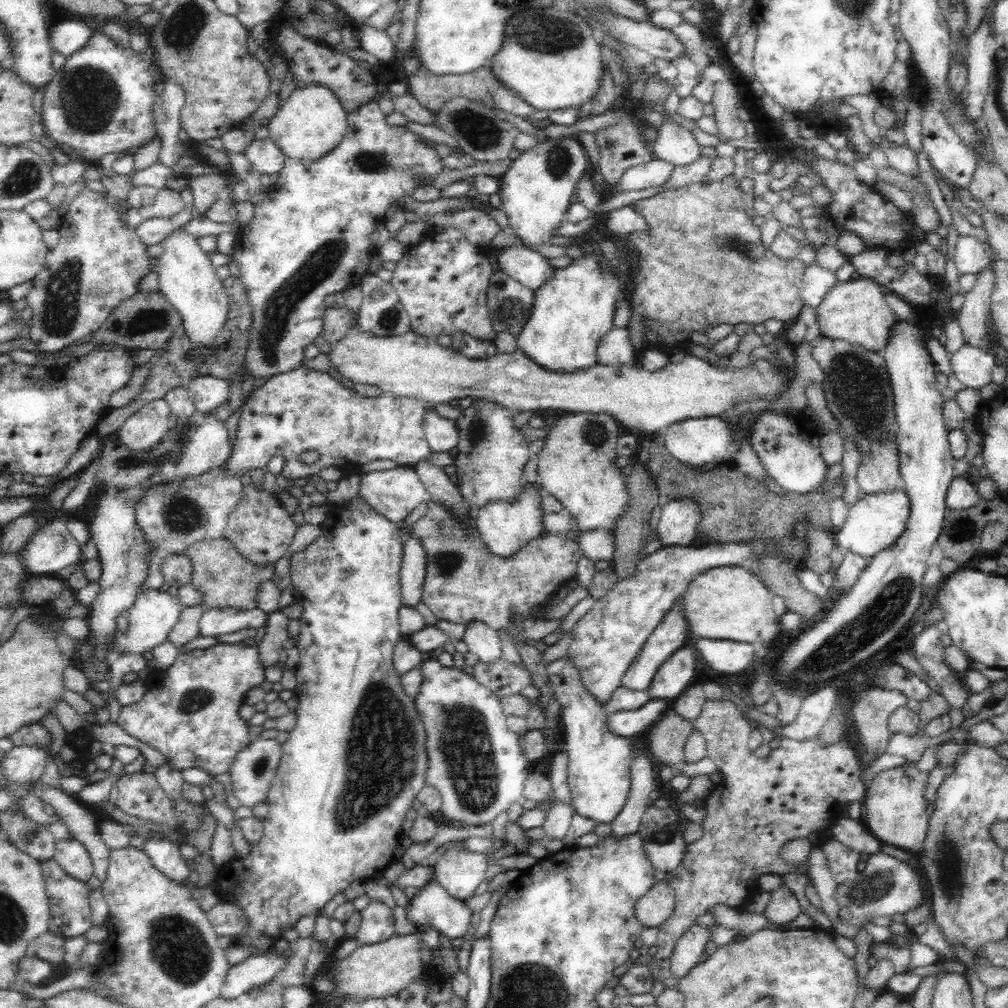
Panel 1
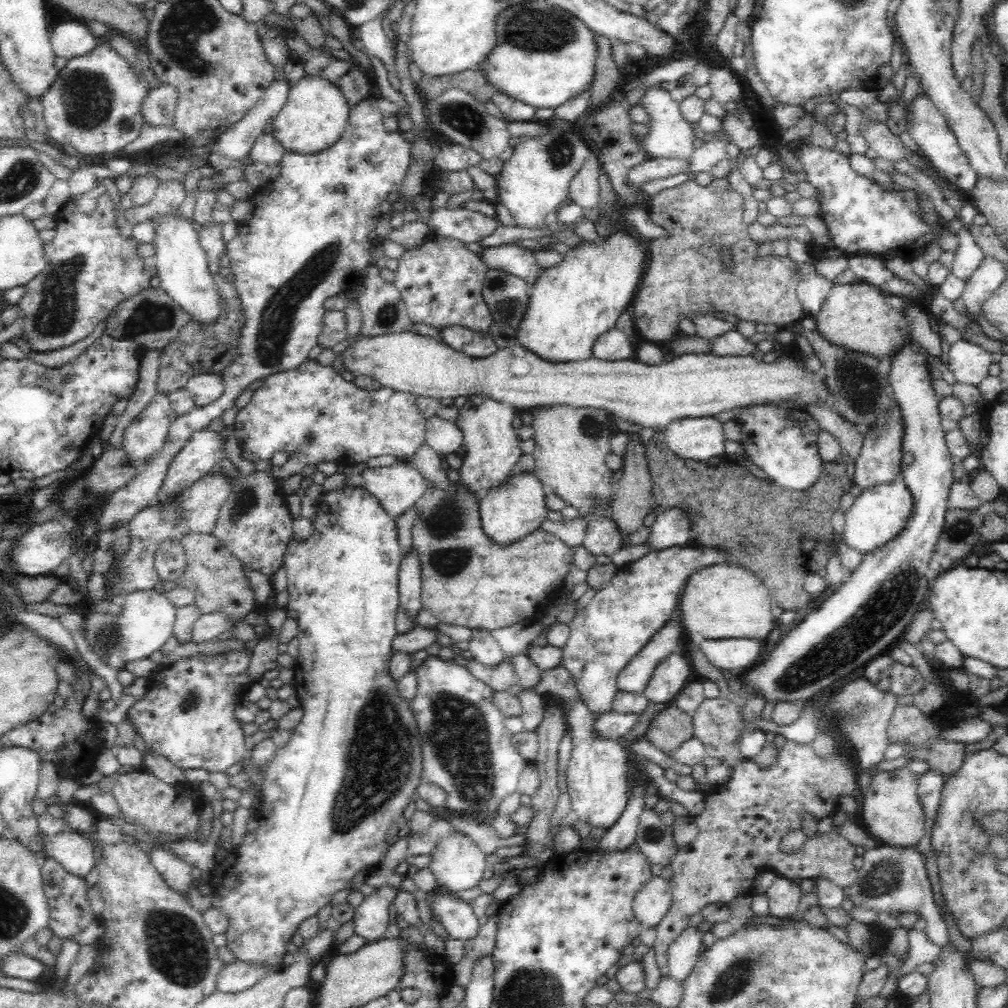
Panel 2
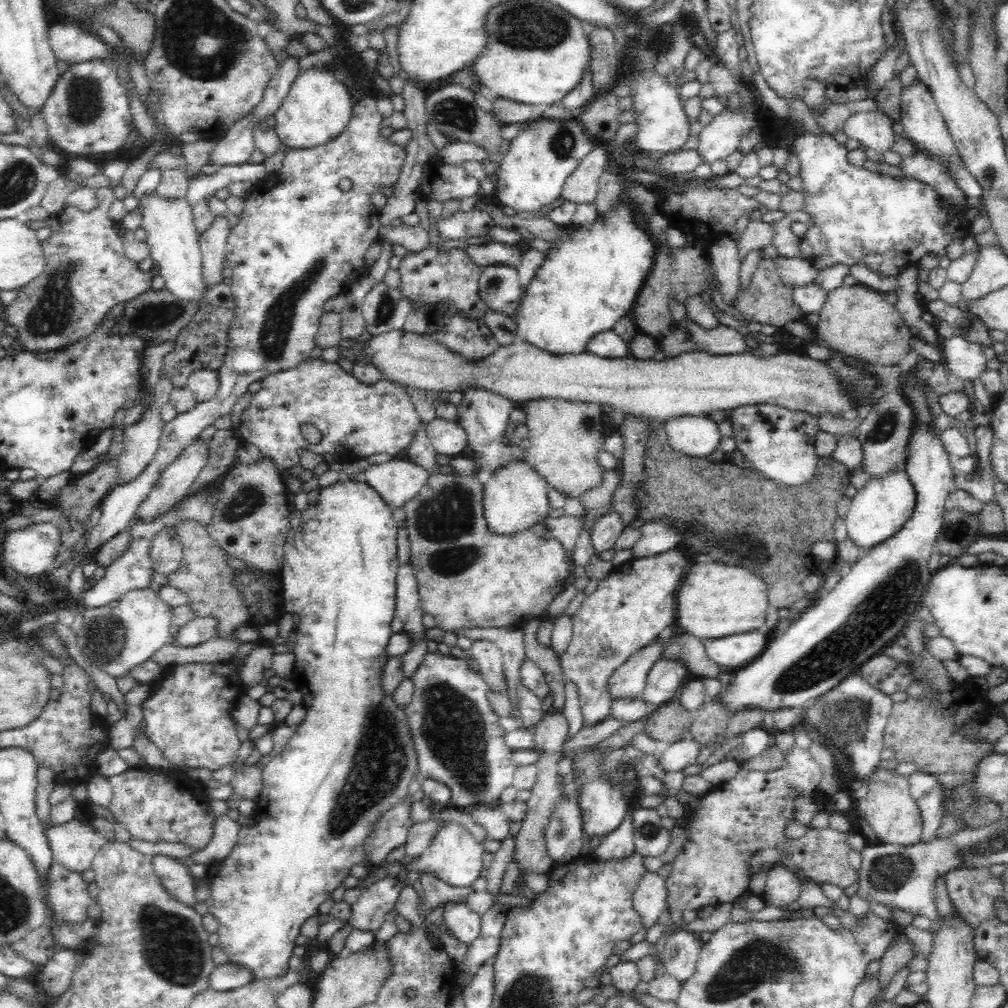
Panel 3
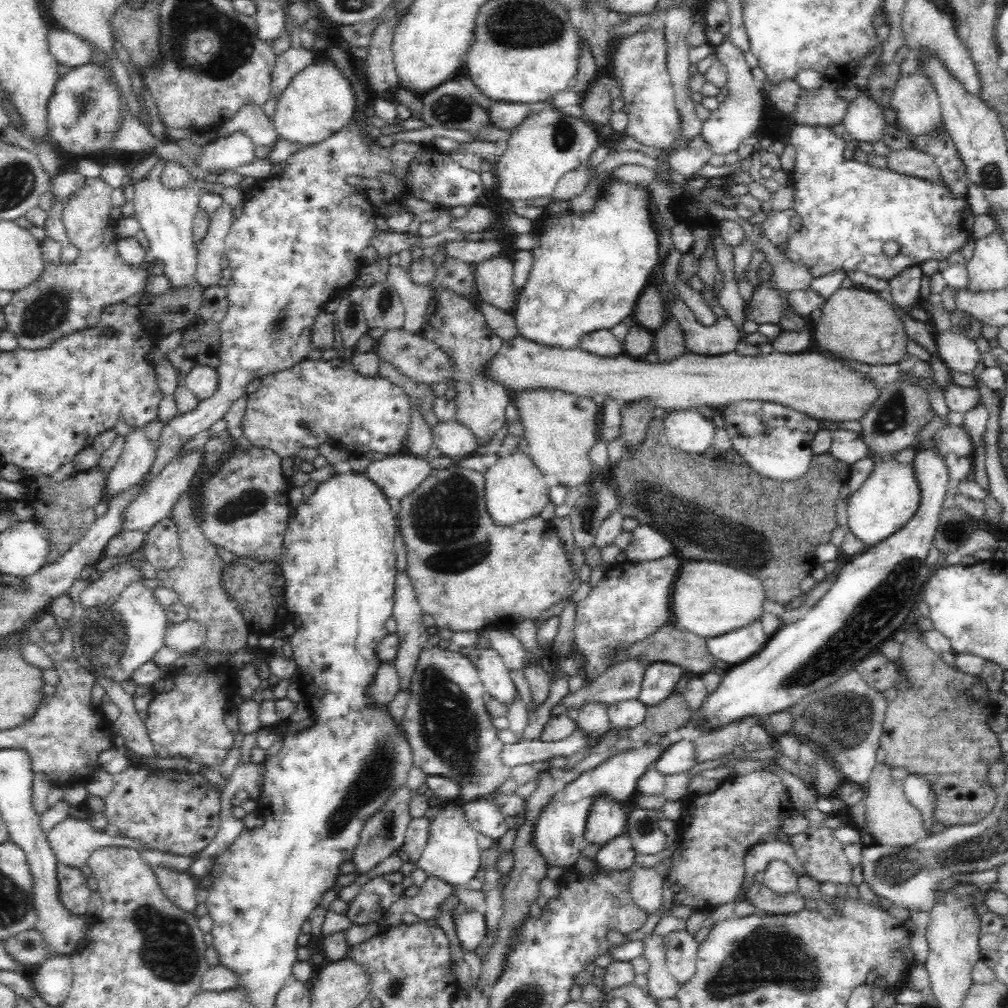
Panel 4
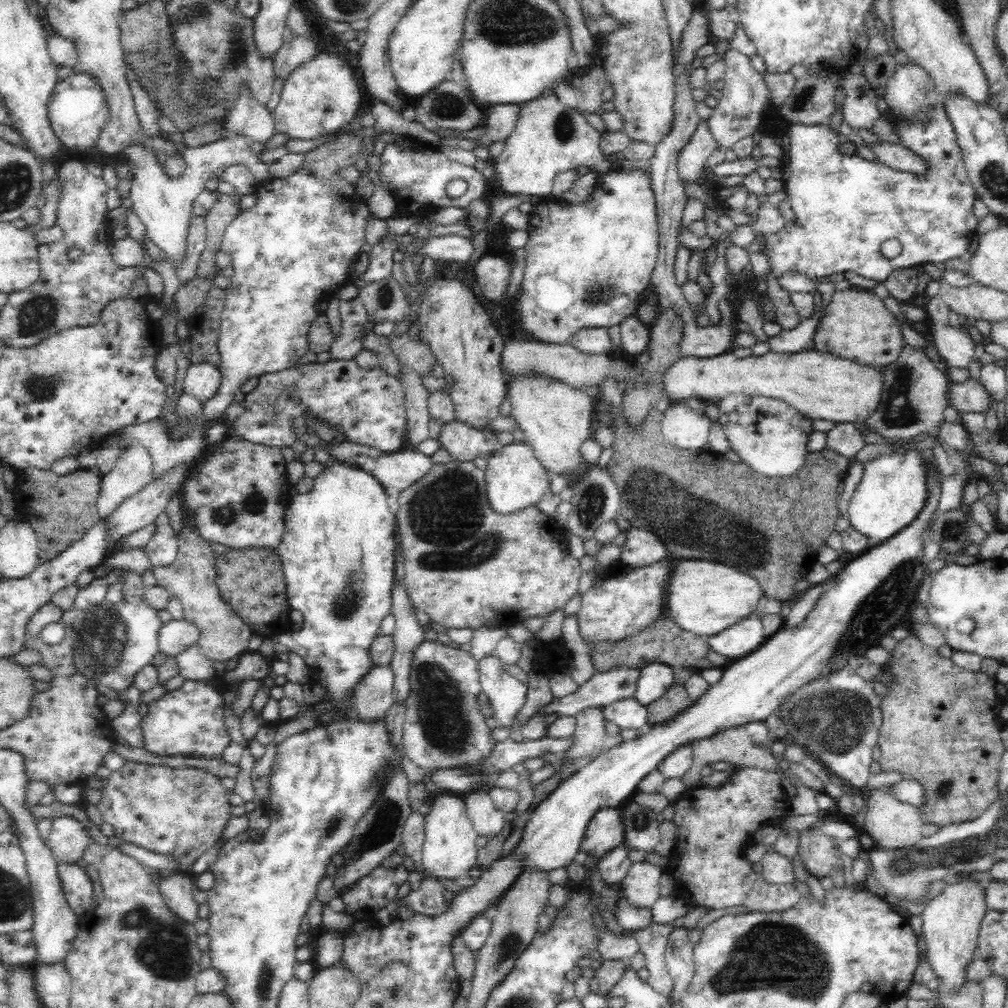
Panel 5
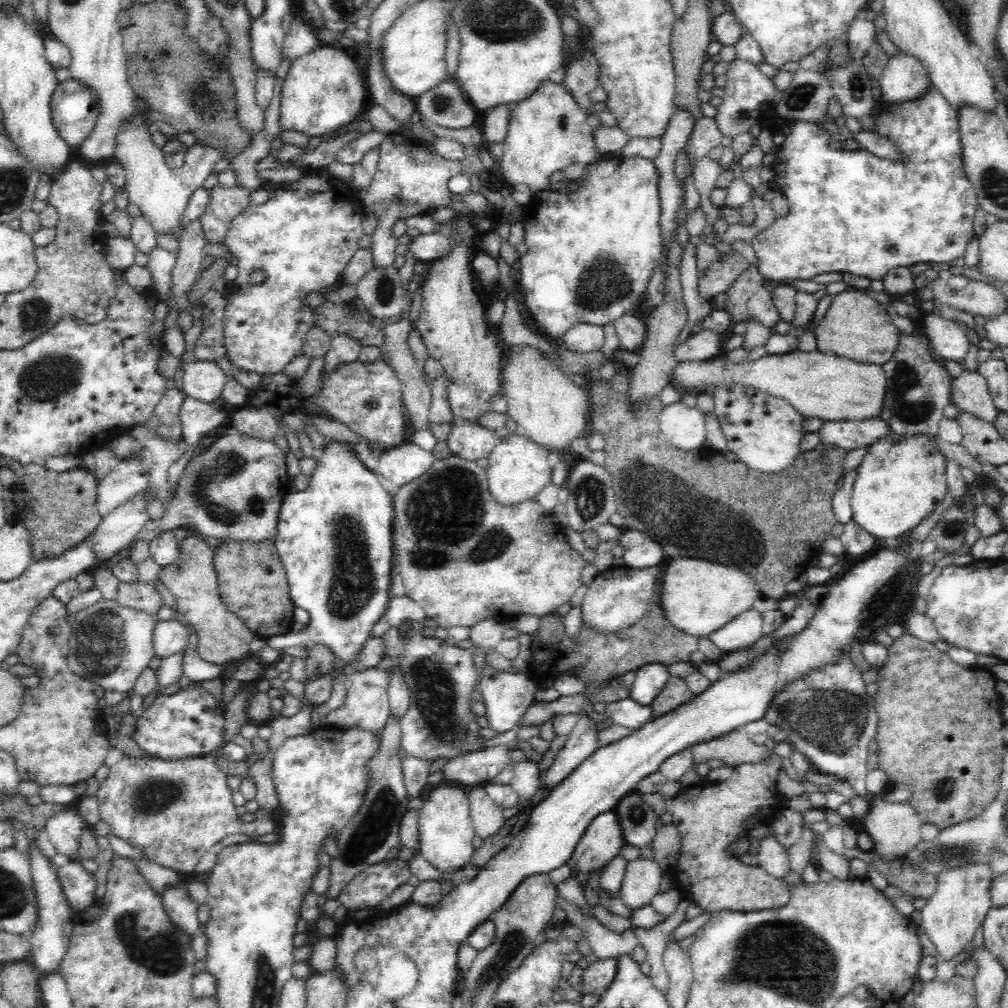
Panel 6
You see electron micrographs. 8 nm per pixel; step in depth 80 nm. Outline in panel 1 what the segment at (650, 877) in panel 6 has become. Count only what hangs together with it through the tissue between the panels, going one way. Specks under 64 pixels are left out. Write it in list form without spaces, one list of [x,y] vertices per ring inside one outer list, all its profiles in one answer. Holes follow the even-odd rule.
[[[665,881],[656,884],[637,902],[636,917],[646,928],[660,928],[675,908],[676,891]]]

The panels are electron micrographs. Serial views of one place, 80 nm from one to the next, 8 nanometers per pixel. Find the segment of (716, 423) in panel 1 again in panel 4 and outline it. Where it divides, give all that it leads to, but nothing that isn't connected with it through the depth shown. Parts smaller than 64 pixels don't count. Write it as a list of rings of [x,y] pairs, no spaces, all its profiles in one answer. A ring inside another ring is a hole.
[[[698,410],[669,412],[663,420],[664,436],[670,447],[686,454],[704,455],[714,444],[716,426]]]

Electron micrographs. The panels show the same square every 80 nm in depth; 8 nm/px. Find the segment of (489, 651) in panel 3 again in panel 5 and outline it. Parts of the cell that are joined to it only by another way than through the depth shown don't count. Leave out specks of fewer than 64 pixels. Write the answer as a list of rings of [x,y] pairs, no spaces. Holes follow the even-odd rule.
[[[488,654],[477,661],[479,668],[479,681],[483,693],[488,695],[492,709],[494,709],[493,718],[498,720],[502,727],[508,727],[512,720],[515,718],[517,711],[520,711],[525,702],[525,696],[527,692],[527,683],[522,683],[518,679],[512,677],[512,675],[506,672],[503,668],[503,663],[498,656],[494,654]]]

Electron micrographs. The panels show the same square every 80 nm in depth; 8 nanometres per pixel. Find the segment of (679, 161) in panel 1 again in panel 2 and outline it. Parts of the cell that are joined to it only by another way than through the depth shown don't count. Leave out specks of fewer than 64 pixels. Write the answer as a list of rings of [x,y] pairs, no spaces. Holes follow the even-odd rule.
[[[657,86],[650,87],[646,90],[644,98],[638,102],[639,105],[646,109],[646,112],[650,114],[652,122],[648,134],[641,139],[643,149],[649,154],[651,158],[678,158],[688,159],[693,155],[695,151],[694,147],[694,133],[692,133],[692,127],[687,120],[684,120],[682,113],[680,113],[679,104],[672,101],[672,96],[663,88],[657,88]]]

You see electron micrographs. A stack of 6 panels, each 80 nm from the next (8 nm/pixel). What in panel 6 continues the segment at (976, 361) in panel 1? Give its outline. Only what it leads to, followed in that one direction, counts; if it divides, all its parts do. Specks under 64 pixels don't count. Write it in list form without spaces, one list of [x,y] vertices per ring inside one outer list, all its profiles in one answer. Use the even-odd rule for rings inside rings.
[[[927,312],[922,318],[925,335],[930,345],[943,361],[953,360],[960,364],[970,349],[970,341],[953,321]]]

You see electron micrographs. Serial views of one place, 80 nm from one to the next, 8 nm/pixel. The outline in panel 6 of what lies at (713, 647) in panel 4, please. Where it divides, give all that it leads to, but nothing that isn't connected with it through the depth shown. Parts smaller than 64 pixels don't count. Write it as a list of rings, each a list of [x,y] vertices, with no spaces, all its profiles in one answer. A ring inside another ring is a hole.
[[[750,609],[741,612],[734,620],[709,634],[711,640],[722,652],[736,652],[753,645],[763,635],[762,613]]]

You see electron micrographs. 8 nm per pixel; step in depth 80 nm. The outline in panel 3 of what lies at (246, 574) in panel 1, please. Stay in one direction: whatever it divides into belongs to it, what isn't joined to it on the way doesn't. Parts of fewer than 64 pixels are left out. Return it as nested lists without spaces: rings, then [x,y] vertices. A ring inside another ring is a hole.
[[[182,522],[176,531],[183,546],[182,565],[168,576],[168,585],[188,595],[188,605],[193,608],[196,616],[217,618],[218,637],[231,638],[230,634],[238,626],[247,623],[250,611],[234,583],[236,571],[230,567],[228,554],[208,534],[207,528],[198,523]]]

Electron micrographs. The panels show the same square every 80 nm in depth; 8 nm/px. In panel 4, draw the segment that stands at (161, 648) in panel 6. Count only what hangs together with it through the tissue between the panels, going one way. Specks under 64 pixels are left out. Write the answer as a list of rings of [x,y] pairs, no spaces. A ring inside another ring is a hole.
[[[188,619],[167,628],[165,644],[178,652],[190,652],[200,648],[206,642],[207,628],[205,624]]]

